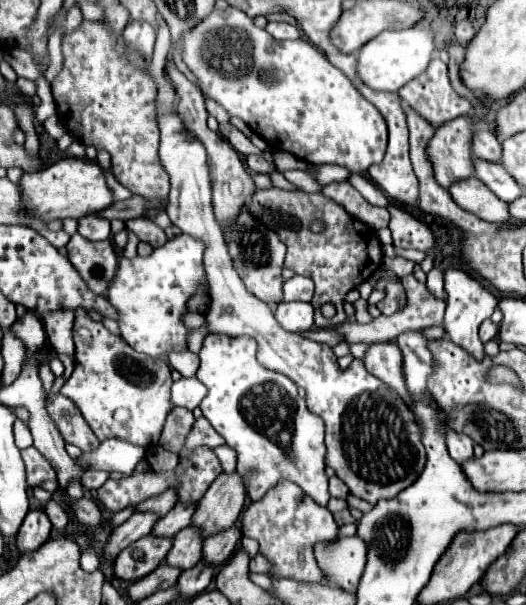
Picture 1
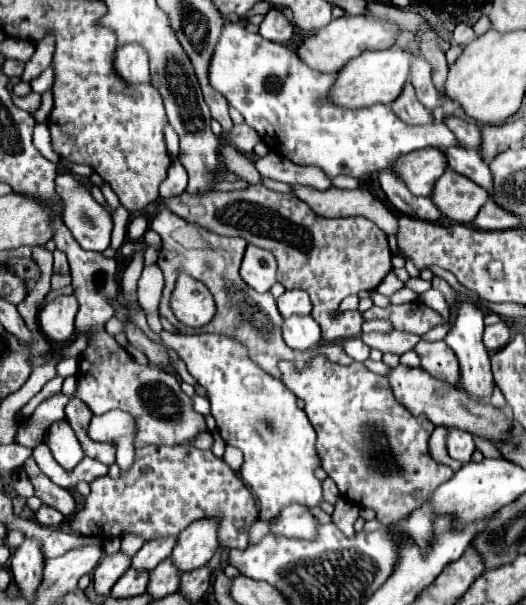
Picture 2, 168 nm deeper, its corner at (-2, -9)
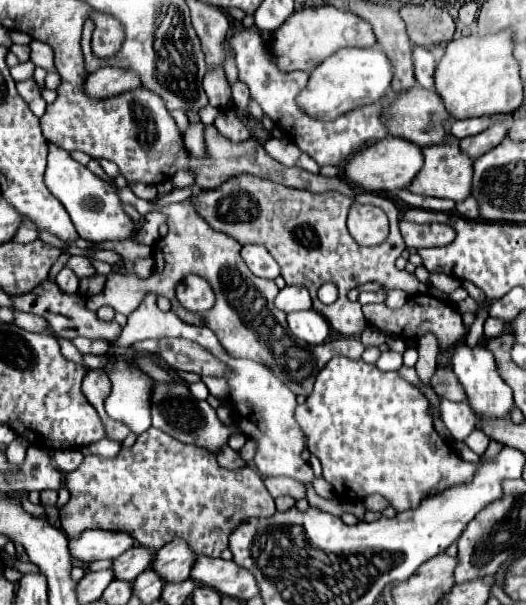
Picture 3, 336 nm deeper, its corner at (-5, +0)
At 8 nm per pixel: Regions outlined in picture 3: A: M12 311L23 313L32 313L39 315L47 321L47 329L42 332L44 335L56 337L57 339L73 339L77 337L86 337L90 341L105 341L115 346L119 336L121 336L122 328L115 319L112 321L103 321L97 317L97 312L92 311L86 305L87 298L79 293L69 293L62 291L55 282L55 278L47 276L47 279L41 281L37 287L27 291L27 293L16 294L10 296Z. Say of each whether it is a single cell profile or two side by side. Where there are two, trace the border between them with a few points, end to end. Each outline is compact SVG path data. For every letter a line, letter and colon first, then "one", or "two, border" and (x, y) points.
A: one

